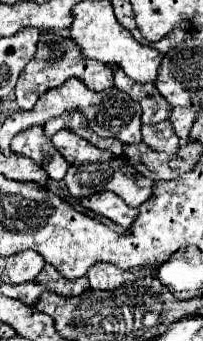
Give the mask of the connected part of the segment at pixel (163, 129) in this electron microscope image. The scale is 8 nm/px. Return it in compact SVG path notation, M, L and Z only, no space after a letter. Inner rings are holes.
M169 120L157 124L143 124L141 134L143 134L143 142L153 150L175 154L179 148L179 138Z

